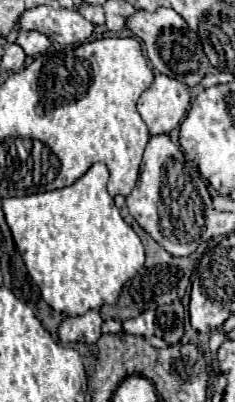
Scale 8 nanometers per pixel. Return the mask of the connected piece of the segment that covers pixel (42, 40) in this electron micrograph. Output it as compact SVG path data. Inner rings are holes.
M21 32L17 44L23 48L27 56L35 56L35 54L43 54L51 46L51 40L39 32Z

